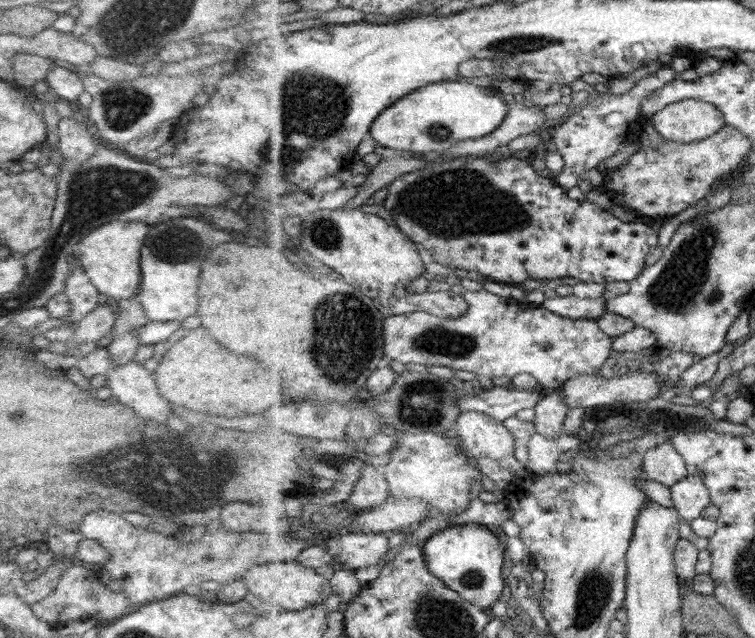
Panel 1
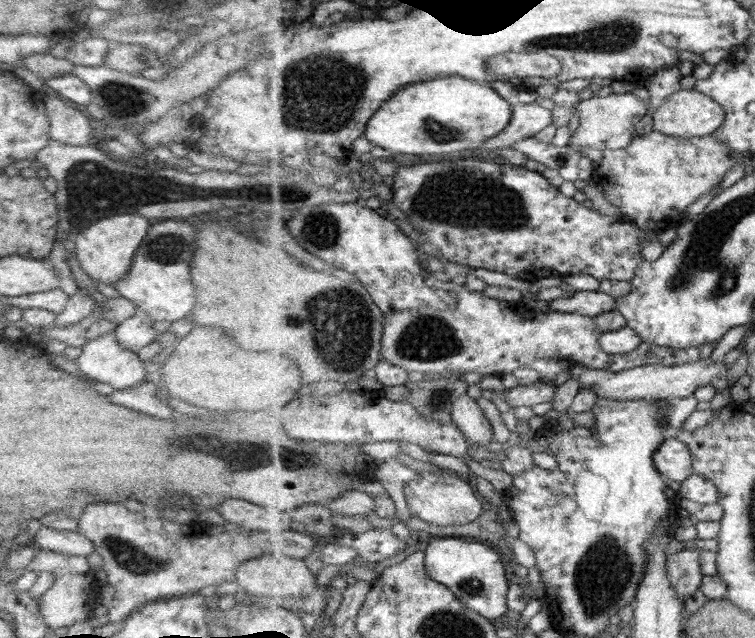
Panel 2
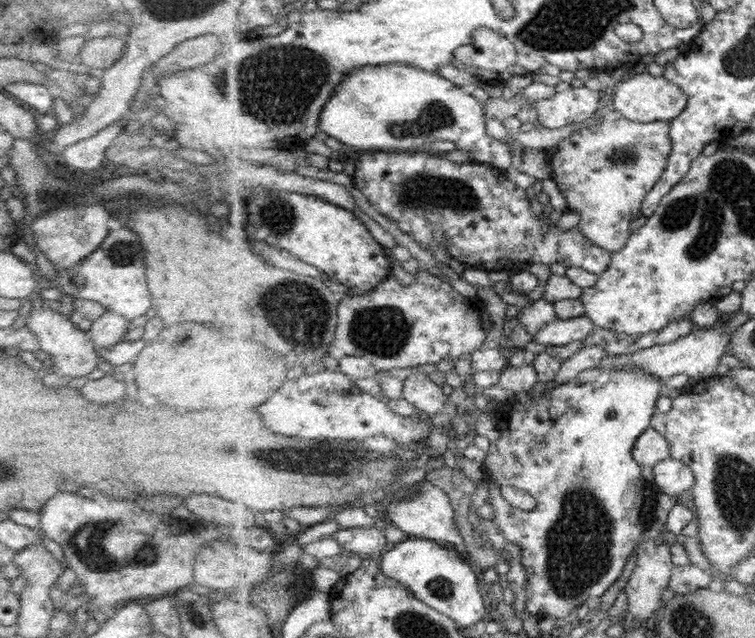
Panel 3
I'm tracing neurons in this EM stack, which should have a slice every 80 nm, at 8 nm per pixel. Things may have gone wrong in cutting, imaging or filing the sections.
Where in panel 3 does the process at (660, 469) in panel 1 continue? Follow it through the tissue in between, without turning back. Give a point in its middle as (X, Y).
(652, 449)

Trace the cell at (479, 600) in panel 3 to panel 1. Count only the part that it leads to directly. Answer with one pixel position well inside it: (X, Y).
(470, 559)

